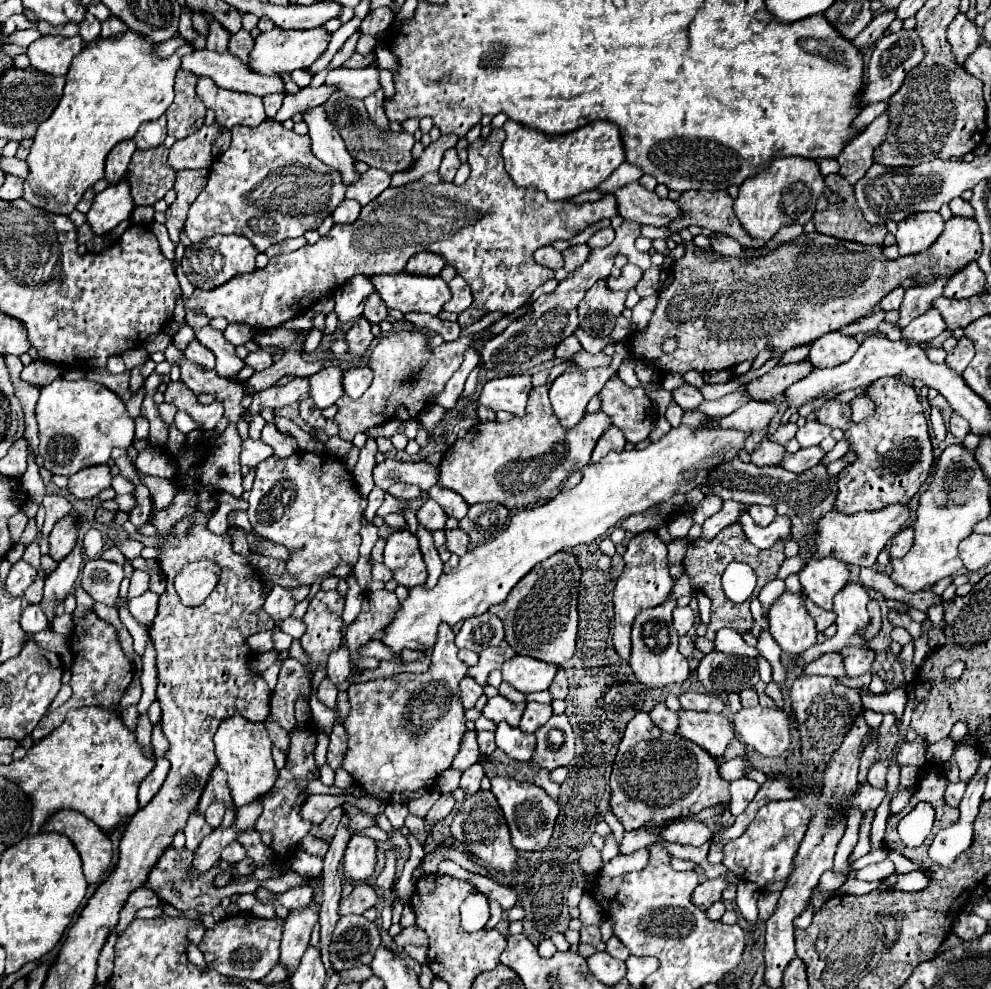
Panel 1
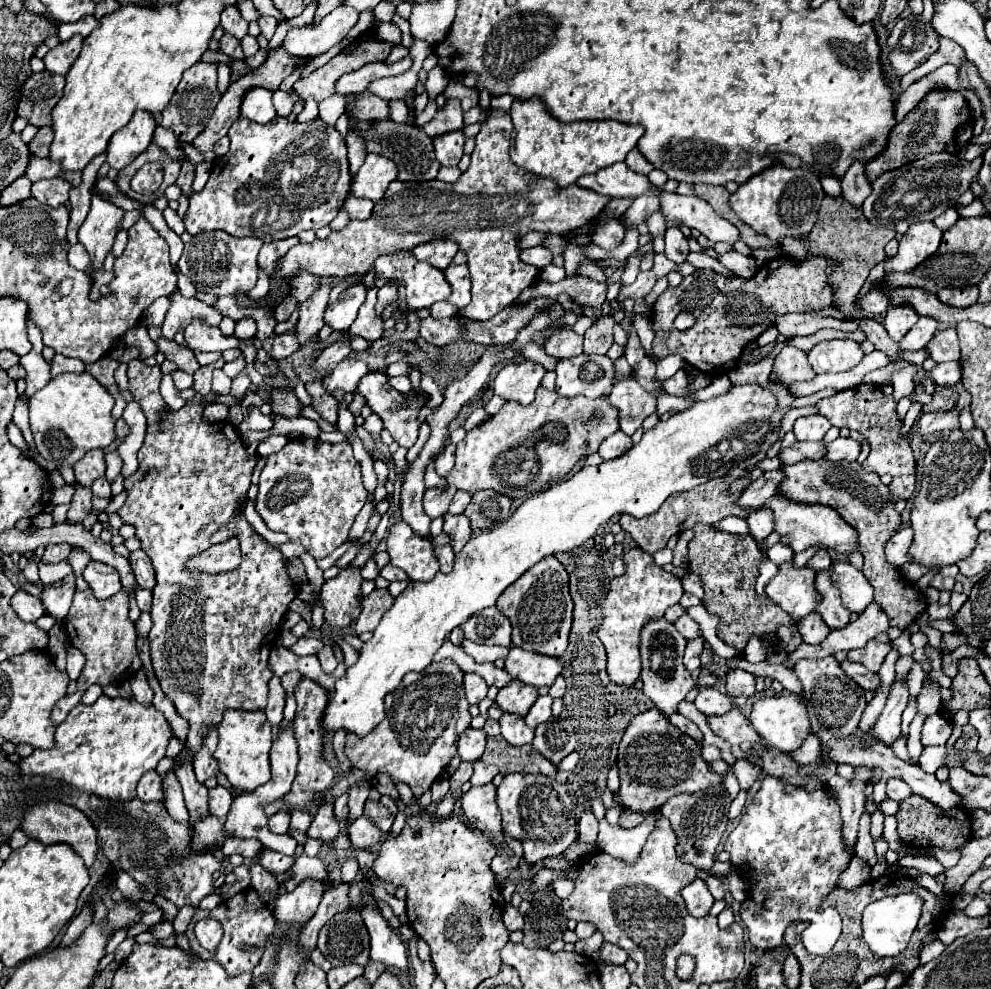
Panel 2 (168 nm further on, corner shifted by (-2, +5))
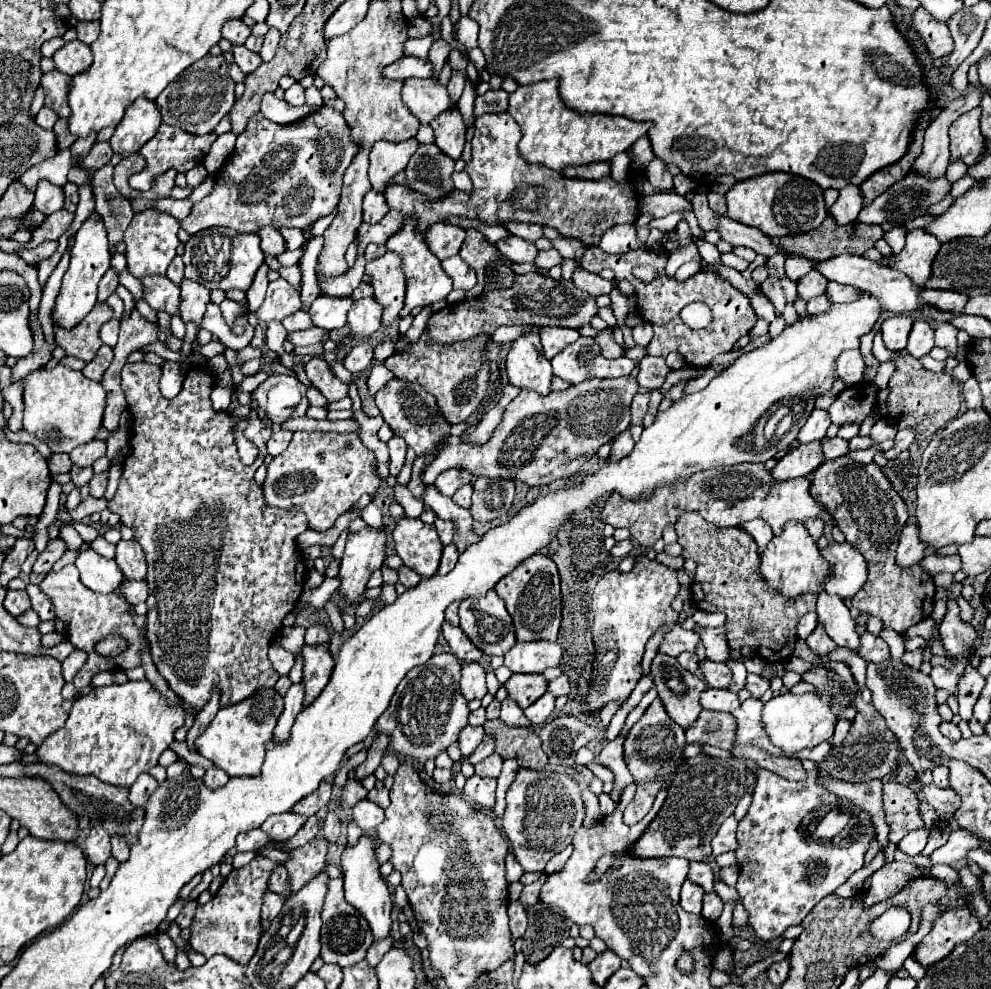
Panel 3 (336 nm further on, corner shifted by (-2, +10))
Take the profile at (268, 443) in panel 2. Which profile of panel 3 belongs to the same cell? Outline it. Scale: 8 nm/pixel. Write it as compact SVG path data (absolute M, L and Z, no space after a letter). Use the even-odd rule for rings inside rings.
M282 428L276 430L276 432L270 436L270 440L268 440L268 454L272 454L272 456L282 454L282 452L288 448L290 440L292 440L292 432L282 430Z

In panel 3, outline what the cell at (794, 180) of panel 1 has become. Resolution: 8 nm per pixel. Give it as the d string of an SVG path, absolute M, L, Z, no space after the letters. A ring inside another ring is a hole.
M770 172L748 180L740 180L726 192L726 200L728 218L746 226L754 226L772 238L798 236L810 232L818 228L822 220L828 216L820 186L814 186L814 182L806 182L806 178L798 178L786 172Z

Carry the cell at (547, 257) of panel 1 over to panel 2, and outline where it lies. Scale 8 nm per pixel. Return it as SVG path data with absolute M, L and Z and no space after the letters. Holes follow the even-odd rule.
M544 245L524 249L520 257L522 257L524 263L530 263L530 265L534 265L534 267L538 267L538 269L544 269L546 265L552 263L552 251L550 251L548 247L544 247Z

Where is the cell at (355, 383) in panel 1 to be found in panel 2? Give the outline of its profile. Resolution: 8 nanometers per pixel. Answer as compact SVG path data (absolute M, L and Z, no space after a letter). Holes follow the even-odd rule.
M368 371L360 383L358 393L366 397L368 407L380 415L384 427L390 431L394 441L406 449L416 443L418 427L416 421L422 403L416 399L404 399L388 381L388 375L382 371Z

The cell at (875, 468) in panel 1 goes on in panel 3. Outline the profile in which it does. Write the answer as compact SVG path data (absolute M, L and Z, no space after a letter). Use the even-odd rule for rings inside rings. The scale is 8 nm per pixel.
M856 384L846 388L838 394L836 402L828 408L830 420L836 424L850 424L850 422L862 422L874 412L876 406L876 388L872 384Z

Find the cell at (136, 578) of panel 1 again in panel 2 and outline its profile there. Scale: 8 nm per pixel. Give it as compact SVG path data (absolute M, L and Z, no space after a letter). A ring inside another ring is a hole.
M76 591L70 613L64 619L64 627L66 627L70 643L84 653L86 663L82 667L80 677L76 679L78 691L74 695L62 697L50 713L50 719L56 725L60 725L66 719L66 715L70 713L70 709L78 705L78 701L82 699L84 691L90 685L94 685L94 683L102 685L102 687L114 685L114 683L118 685L130 675L128 671L142 669L142 661L140 661L138 649L136 649L136 629L134 629L134 623L130 621L130 617L128 617L128 611L130 611L130 595L126 591L118 591L116 595L112 595L106 601L98 601L88 591L84 591L84 593Z

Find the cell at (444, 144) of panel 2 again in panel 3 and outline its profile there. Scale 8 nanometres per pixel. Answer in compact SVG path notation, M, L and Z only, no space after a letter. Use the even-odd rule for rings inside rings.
M450 108L442 114L438 114L430 126L434 128L436 134L436 146L448 154L454 160L460 160L462 148L464 148L464 134L466 134L466 126L462 122L462 116L458 112L458 108Z

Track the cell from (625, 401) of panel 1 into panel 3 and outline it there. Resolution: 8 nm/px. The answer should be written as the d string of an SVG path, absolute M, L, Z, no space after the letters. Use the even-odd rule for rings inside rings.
M636 394L634 402L632 402L632 424L642 424L642 418L648 410L648 398L650 394Z

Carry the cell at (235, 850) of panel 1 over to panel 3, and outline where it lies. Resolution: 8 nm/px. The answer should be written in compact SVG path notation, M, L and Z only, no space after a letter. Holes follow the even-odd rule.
M256 828L256 830L244 832L244 834L240 834L240 836L238 836L236 850L238 850L238 852L248 852L248 850L254 850L254 852L256 852L258 848L266 846L268 842L270 842L268 834L266 834L266 832L262 832L260 828Z

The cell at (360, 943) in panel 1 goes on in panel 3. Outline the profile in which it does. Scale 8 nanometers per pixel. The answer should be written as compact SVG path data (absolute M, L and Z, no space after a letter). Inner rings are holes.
M342 878L330 880L328 882L328 894L326 894L326 902L324 902L324 910L322 910L322 934L320 934L320 942L322 942L322 952L320 958L324 962L334 962L338 966L352 966L360 960L366 958L366 952L370 948L370 944L374 942L372 930L366 922L366 918L344 900L344 890L342 890Z

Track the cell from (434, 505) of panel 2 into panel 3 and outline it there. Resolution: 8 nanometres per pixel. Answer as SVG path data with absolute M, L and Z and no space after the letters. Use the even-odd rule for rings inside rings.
M450 468L450 470L442 472L442 474L436 478L434 486L436 486L444 496L452 496L460 486L470 484L472 480L474 480L474 478L472 478L470 472L466 472L466 470L462 470L462 468Z

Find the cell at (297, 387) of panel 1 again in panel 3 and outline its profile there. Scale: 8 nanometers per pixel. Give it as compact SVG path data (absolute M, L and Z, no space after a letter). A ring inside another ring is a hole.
M372 296L354 302L354 306L348 310L348 324L352 326L352 336L358 342L372 336L380 328L380 320L382 304L376 302L376 298Z

